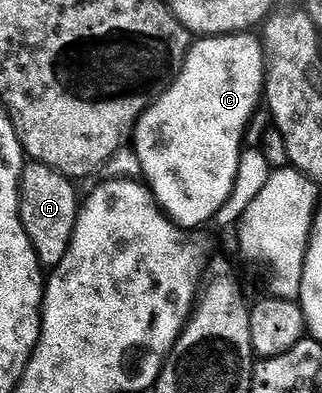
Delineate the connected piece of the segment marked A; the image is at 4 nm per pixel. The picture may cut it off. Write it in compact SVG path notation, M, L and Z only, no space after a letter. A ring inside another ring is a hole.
M33 161L23 162L18 186L18 216L43 268L58 267L60 261L64 261L64 253L68 253L70 248L80 206L80 194L74 187L77 186L71 180L48 165Z

